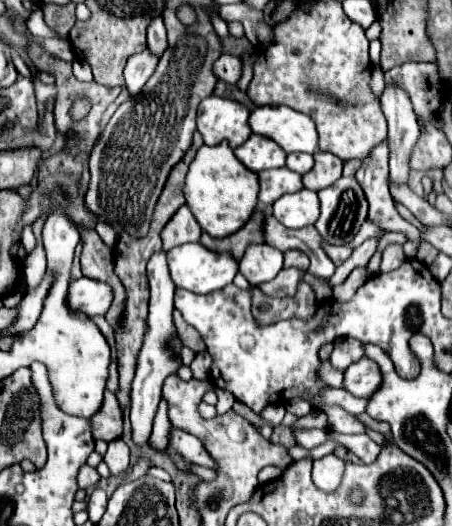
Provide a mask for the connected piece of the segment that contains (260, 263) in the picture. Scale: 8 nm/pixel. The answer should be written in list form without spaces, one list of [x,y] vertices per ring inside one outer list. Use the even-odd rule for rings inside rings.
[[[251,244],[239,262],[239,272],[251,286],[269,282],[283,268],[283,254],[269,244]]]

